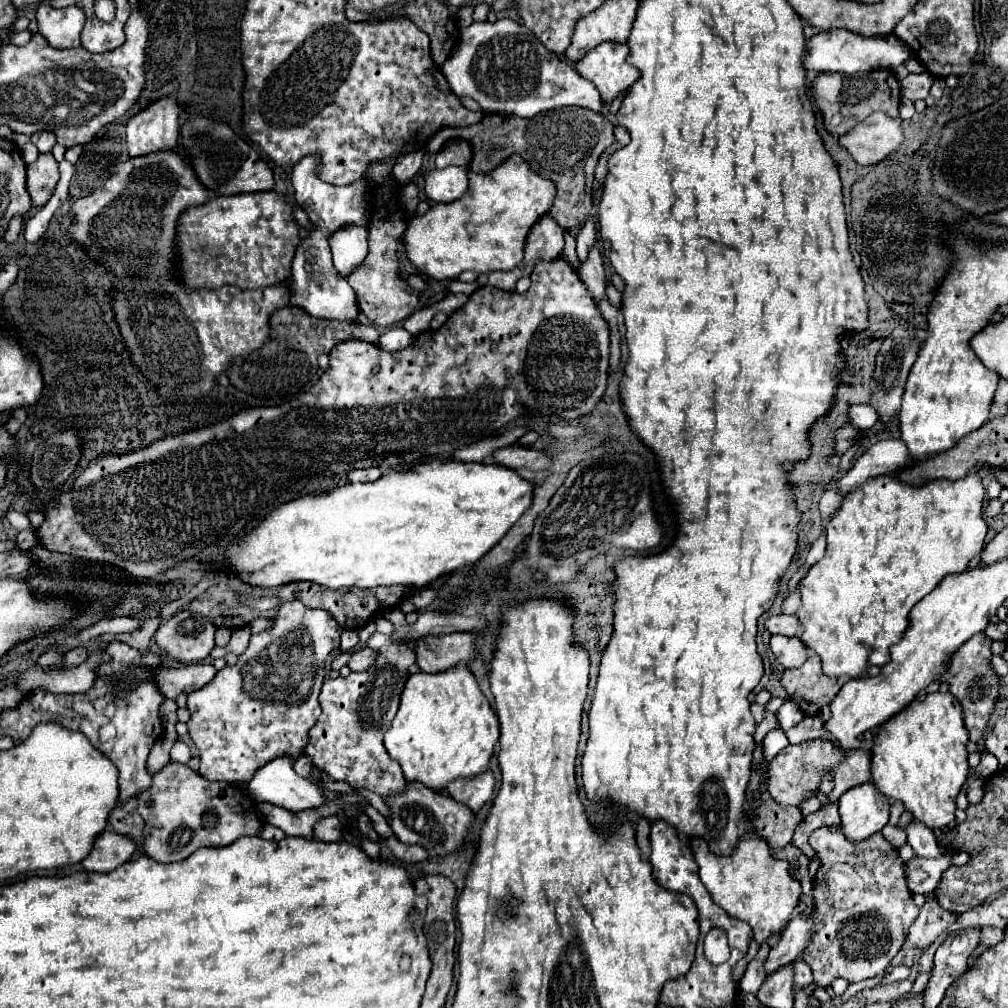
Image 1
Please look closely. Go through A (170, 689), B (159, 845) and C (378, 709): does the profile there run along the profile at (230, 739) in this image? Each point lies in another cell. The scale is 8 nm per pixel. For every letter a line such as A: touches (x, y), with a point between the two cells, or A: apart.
A: touches (204, 685)
B: touches (215, 780)
C: touches (317, 716)

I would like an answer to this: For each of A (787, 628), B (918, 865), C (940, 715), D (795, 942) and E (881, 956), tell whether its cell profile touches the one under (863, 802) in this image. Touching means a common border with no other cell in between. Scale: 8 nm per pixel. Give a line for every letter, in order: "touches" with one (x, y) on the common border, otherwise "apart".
A: apart
B: apart
C: touches (880, 791)
D: apart
E: touches (856, 842)

